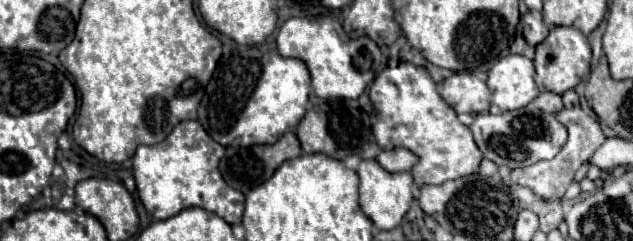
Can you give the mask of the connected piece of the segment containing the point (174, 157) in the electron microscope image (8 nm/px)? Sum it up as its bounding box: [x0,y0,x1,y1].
[134,121,244,225]

